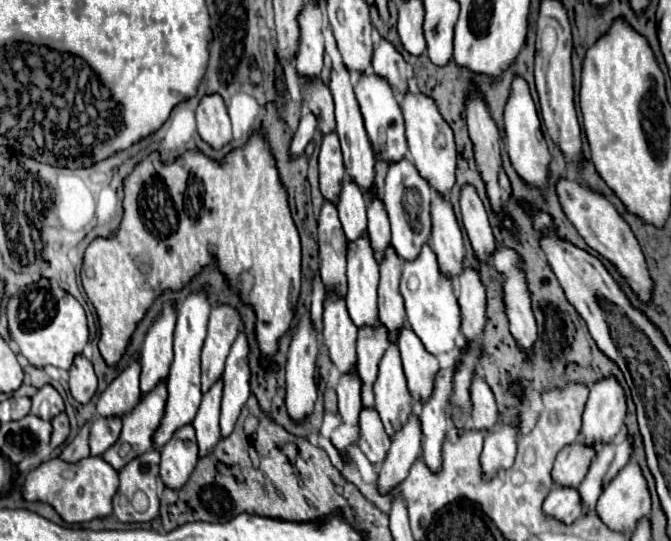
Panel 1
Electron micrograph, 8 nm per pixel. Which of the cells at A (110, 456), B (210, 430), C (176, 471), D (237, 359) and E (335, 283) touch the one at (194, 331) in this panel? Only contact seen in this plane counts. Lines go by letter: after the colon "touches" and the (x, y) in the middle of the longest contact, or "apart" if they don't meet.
A: touches (163, 414)
B: touches (197, 408)
C: touches (174, 433)
D: apart
E: apart

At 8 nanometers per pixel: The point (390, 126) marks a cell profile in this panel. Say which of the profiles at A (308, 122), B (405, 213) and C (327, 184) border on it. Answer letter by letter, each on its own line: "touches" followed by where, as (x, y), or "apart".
A: apart
B: touches (398, 160)
C: apart

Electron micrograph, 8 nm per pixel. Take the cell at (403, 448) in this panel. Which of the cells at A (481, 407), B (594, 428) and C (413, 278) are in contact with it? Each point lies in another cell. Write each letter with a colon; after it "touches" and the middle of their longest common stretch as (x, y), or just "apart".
A: apart
B: apart
C: apart

